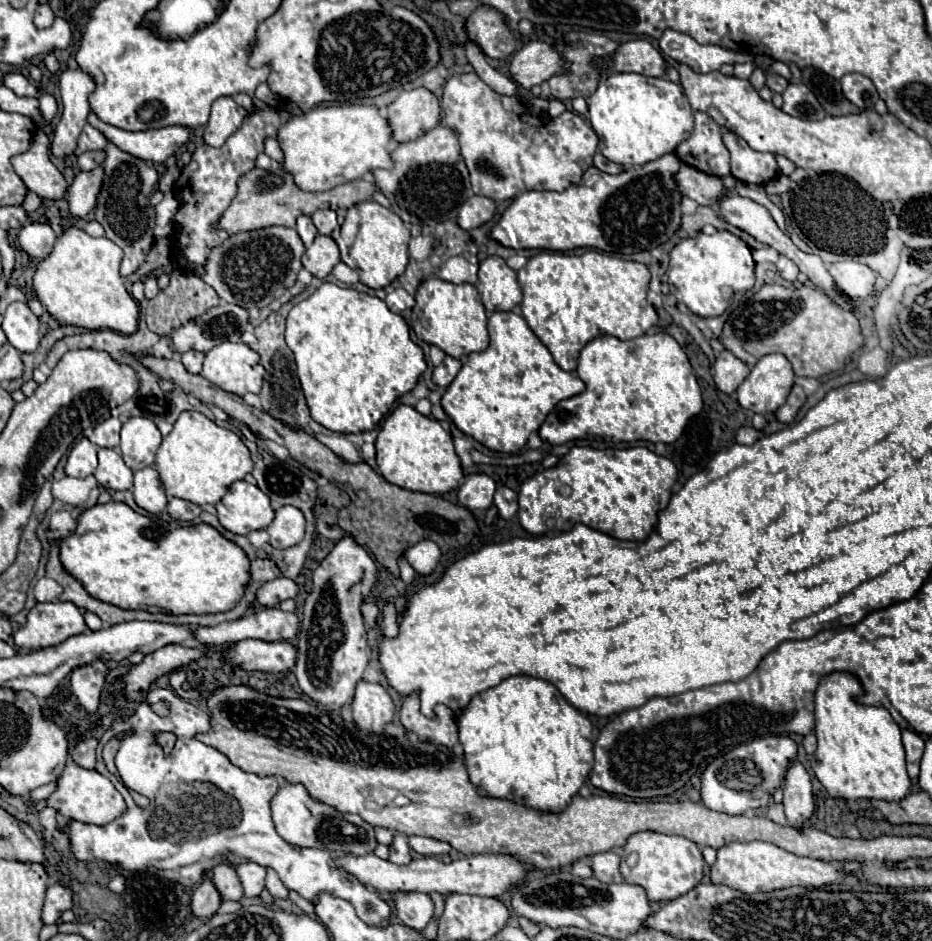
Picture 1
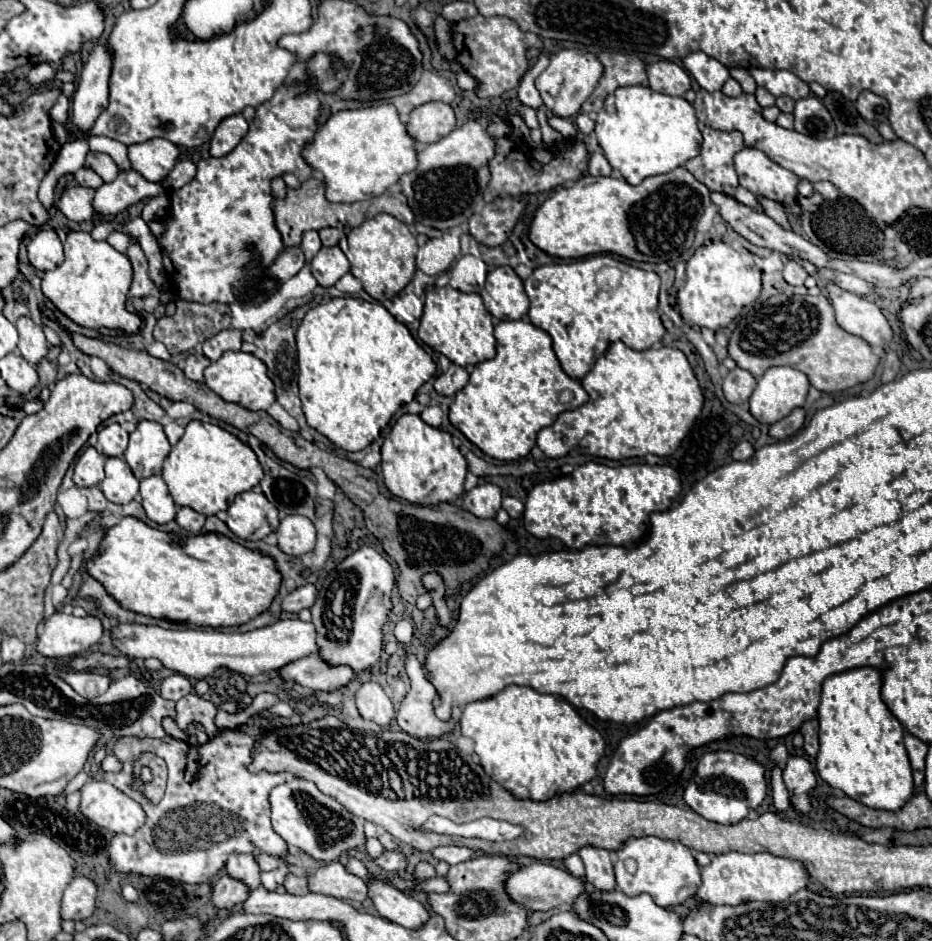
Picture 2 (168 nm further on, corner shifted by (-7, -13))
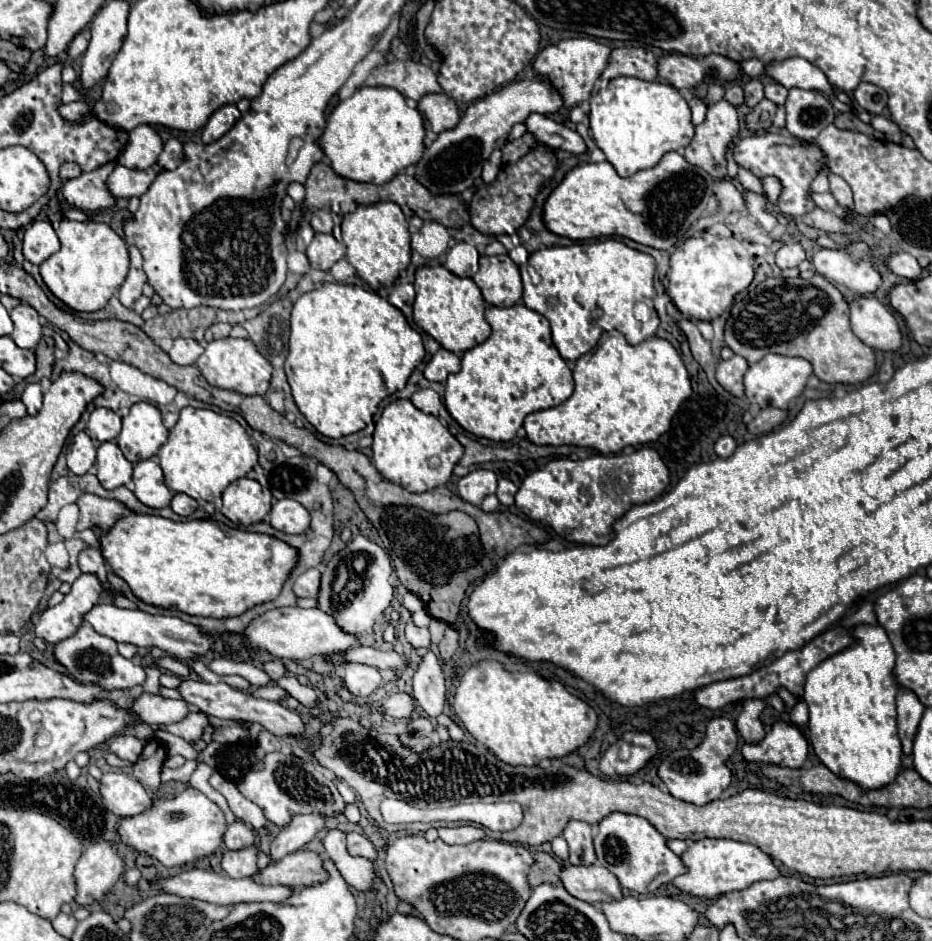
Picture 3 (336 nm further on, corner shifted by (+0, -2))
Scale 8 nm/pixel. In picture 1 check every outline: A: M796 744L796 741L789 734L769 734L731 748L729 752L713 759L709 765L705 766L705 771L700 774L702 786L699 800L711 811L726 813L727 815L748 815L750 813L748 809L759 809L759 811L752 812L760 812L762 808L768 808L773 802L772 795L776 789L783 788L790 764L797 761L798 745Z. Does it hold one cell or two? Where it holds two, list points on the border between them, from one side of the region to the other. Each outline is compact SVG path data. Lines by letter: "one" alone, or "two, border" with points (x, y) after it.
A: one

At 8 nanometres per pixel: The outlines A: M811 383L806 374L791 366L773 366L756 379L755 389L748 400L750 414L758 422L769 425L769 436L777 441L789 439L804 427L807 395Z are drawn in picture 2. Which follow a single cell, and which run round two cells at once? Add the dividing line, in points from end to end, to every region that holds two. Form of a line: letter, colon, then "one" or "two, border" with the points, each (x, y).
A: two, border (806, 408), (794, 407), (781, 419), (769, 425)

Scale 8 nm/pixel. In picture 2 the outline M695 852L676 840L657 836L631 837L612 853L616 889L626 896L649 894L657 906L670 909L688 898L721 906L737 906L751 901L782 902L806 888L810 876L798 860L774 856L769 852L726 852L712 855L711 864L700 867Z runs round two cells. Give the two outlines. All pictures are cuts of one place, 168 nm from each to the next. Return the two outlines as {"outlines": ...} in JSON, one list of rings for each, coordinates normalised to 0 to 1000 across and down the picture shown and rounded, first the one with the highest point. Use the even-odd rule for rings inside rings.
{"outlines":[[[[705,888],[677,889],[657,906],[661,945],[672,952],[696,950],[701,959],[711,965],[733,962],[738,954],[745,954],[746,947],[753,938],[752,921],[745,908],[745,904],[725,893],[712,893]]],[[[779,905],[764,909],[763,918],[752,921],[752,933],[745,954],[750,959],[774,963],[791,963],[806,957],[839,959],[857,946],[865,944],[869,931],[856,914],[830,910],[825,905]]]]}

